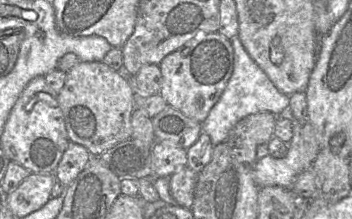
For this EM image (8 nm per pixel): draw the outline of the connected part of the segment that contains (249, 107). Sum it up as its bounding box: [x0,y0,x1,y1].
[202,36,290,146]

